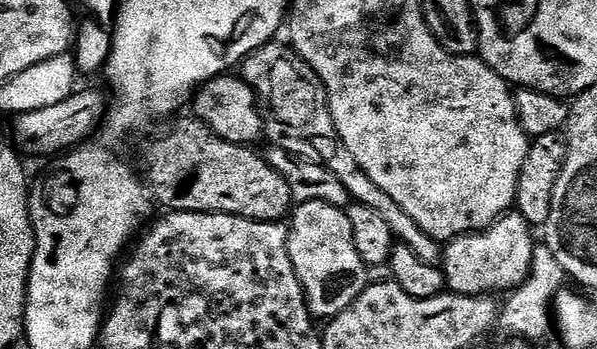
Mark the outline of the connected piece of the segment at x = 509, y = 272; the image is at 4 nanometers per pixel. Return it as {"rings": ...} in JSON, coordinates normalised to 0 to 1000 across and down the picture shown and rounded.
{"rings":[[[863,602],[838,619],[829,639],[802,665],[787,665],[784,676],[769,676],[750,691],[742,711],[742,777],[745,822],[767,848],[811,848],[814,842],[853,842],[871,822],[884,794],[891,762],[891,722],[896,702],[894,656]]]}

